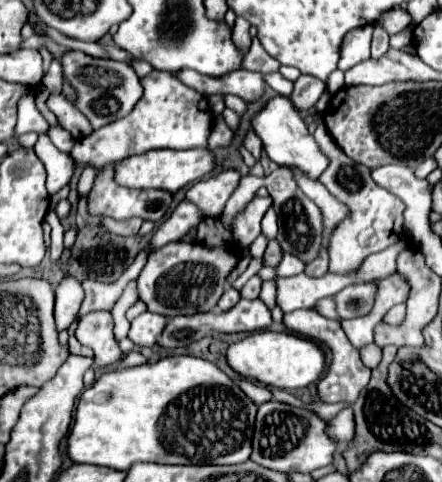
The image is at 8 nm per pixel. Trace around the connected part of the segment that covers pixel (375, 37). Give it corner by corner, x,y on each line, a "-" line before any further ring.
374,23
372,27
374,27
374,33
372,33
372,57
382,57
386,53
386,49
388,49
390,35
378,23

